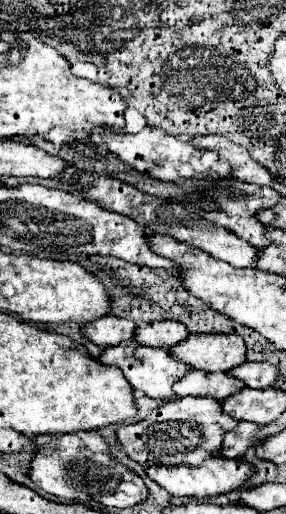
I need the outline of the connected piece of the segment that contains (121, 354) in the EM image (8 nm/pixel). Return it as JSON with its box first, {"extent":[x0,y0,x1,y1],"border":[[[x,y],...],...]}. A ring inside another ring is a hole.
{"extent":[98,342,190,402],"border":[[[124,342],[124,344],[118,344],[118,346],[112,346],[112,348],[104,348],[104,352],[100,354],[98,358],[102,364],[108,364],[108,366],[118,366],[126,380],[130,382],[130,386],[134,390],[142,390],[146,396],[162,402],[164,398],[170,398],[172,396],[172,386],[174,382],[184,376],[184,372],[188,372],[190,368],[184,366],[182,362],[176,362],[168,350],[164,348],[148,348],[148,346],[140,346],[136,342]]]}

